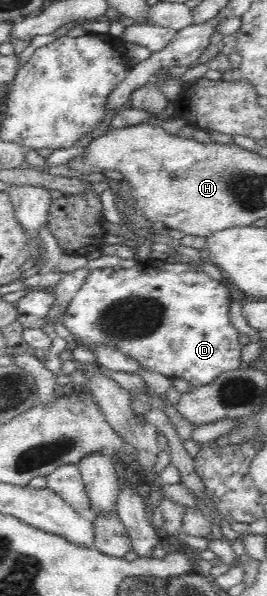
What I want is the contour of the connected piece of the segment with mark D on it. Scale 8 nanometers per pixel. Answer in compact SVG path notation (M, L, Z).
M147 259L146 261L137 263L132 268L89 269L82 285L76 292L74 298L66 306L60 320L70 331L70 334L74 336L76 346L78 347L83 347L92 352L96 347L112 347L120 351L120 353L134 359L138 364L141 364L145 370L158 372L172 380L182 378L182 380L186 380L186 382L190 382L192 386L202 388L202 386L214 384L220 375L226 374L227 372L237 371L241 368L243 346L240 344L240 341L238 341L238 337L241 334L231 323L229 310L230 294L224 285L224 281L212 279L203 270L199 270L198 268L189 265L189 263L170 263L170 261Z

